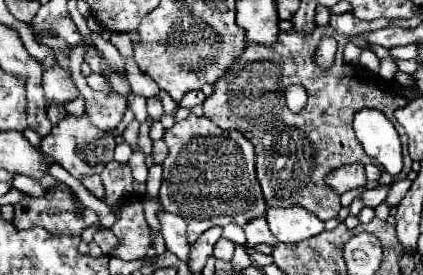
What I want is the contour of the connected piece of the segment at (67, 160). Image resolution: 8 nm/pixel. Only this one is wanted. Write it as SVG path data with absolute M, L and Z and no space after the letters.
M66 115L58 125L52 127L52 131L42 139L40 143L42 153L46 153L48 157L52 157L56 163L60 163L70 175L74 175L76 179L82 179L86 175L94 175L98 171L104 169L106 163L110 163L114 159L114 137L106 135L104 131L96 129L88 115L76 119L72 115Z

